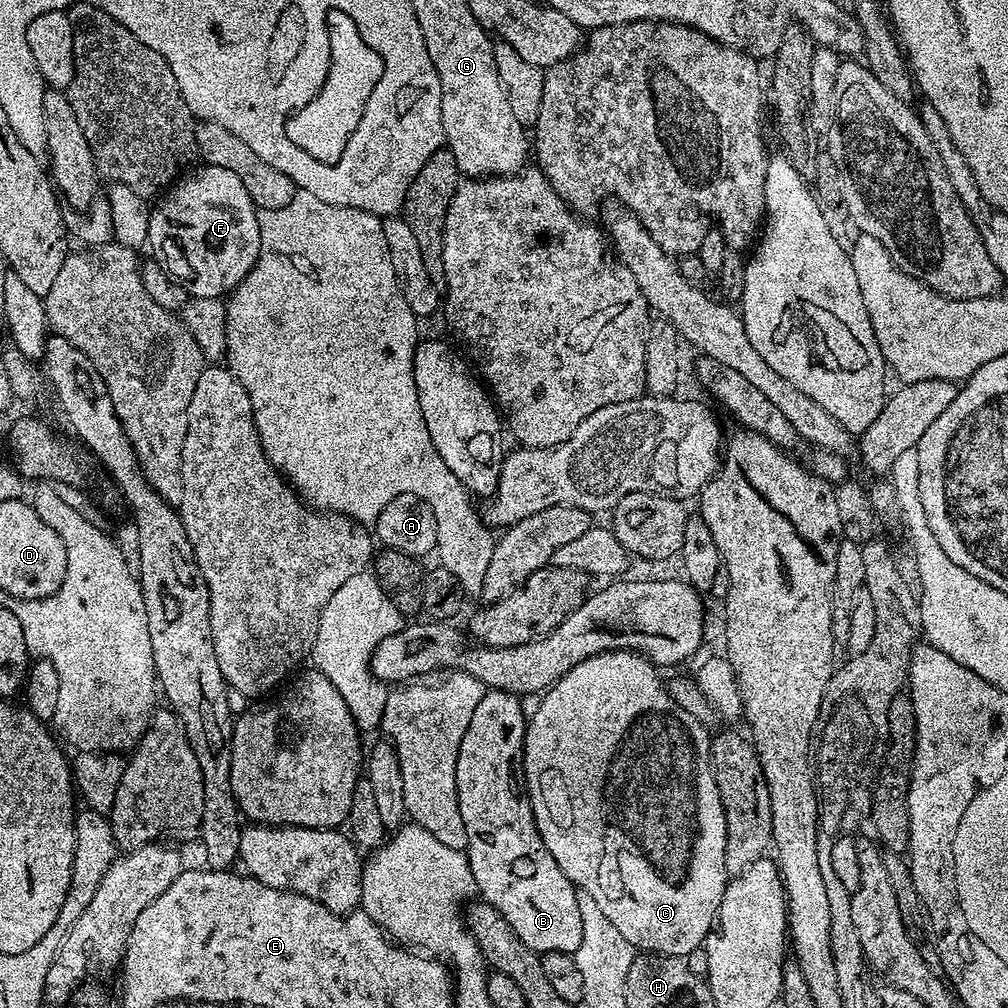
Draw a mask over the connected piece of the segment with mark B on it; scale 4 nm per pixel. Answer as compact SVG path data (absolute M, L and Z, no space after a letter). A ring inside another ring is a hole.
M485 691L482 702L478 702L473 716L470 717L470 726L466 726L466 735L462 737L462 746L458 750L458 766L456 767L456 789L458 790L458 810L462 814L462 826L466 826L468 861L470 862L470 870L474 874L479 899L483 903L494 906L494 910L498 910L498 914L502 914L502 918L506 918L506 922L510 922L510 930L514 930L514 934L518 934L518 938L522 942L526 942L526 946L530 946L530 950L541 954L546 952L571 952L574 954L582 942L582 914L578 914L577 887L570 882L570 878L566 878L562 874L558 862L554 862L550 850L546 850L546 846L538 834L538 826L534 822L534 814L524 786L526 711L524 712L524 708L520 704L523 704L521 697L515 696L512 692Z

